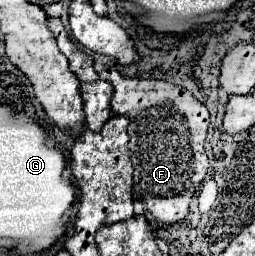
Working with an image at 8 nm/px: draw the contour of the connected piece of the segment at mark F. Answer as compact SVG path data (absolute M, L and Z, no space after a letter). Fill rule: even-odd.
M104 66L98 76L114 86L110 108L130 118L128 136L134 164L134 188L146 202L154 222L174 224L188 216L188 206L208 172L204 138L208 130L208 110L192 92L166 80L132 80L118 70Z

